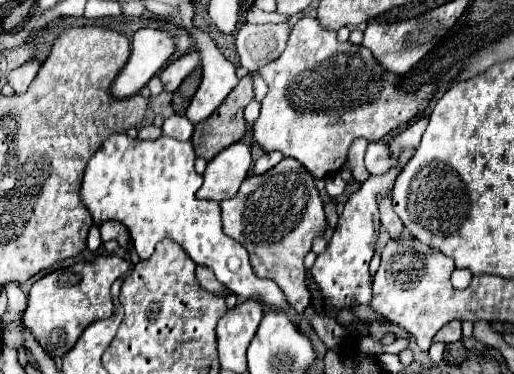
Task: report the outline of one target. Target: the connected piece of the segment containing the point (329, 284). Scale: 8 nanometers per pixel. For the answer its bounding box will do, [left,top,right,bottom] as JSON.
[311,171,397,313]

